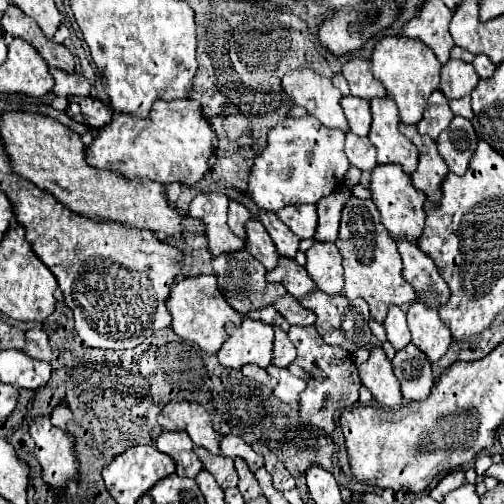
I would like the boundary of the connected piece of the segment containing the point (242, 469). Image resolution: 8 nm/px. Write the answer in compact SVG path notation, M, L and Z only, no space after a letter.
M234 458L234 464L236 464L236 472L240 476L240 484L238 484L238 490L242 492L244 500L252 500L256 496L260 496L260 486L254 478L254 474L250 472L250 468L246 466L246 462L242 458Z

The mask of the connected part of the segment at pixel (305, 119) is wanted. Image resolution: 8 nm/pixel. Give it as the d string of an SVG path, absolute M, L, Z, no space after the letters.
M288 116L268 132L262 154L254 158L248 176L248 194L258 208L274 212L290 204L316 204L344 182L348 168L342 130L326 128L314 116Z

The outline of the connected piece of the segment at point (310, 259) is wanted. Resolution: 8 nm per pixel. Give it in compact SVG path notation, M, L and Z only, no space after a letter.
M314 242L306 252L306 270L316 286L326 294L338 294L344 288L342 256L334 242Z

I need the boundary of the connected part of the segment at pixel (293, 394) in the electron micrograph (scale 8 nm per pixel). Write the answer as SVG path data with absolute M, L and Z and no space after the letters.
M268 366L266 370L268 370L268 374L270 374L272 378L278 380L278 384L276 384L276 388L274 388L274 394L276 394L282 402L286 402L286 404L296 404L300 392L306 388L306 384L304 384L300 378L294 378L286 368Z

